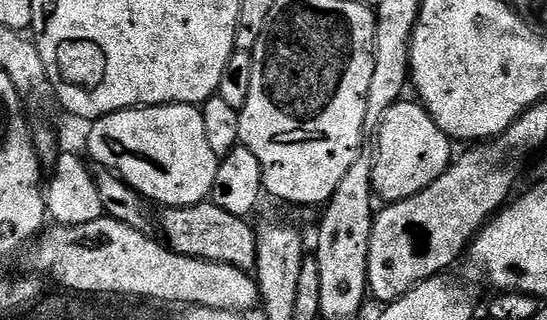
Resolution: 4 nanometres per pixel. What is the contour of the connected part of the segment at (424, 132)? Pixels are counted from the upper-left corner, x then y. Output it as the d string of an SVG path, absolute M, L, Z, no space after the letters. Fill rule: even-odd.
M401 101L390 109L386 109L386 113L380 119L379 132L375 136L377 139L376 151L374 150L372 160L372 190L375 198L377 200L384 199L385 204L397 203L422 193L422 189L426 189L434 181L438 181L438 177L442 177L442 173L454 159L454 154L452 155L453 140L449 139L446 133L442 133L442 129L438 129L438 125L422 104L418 101L411 102Z

